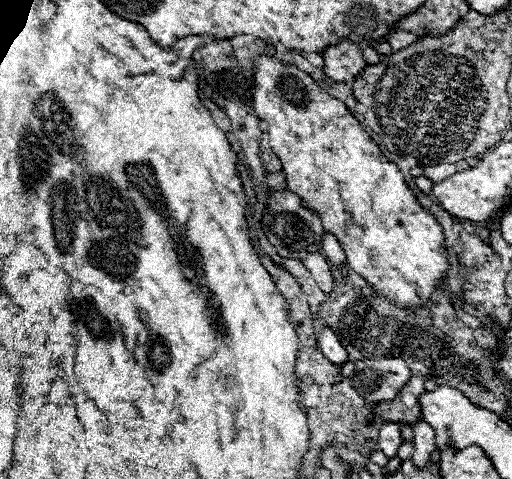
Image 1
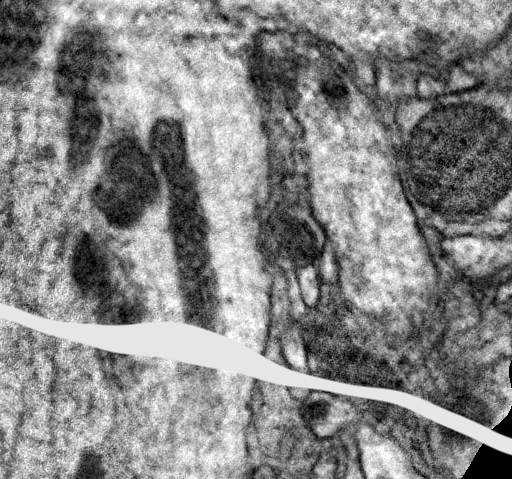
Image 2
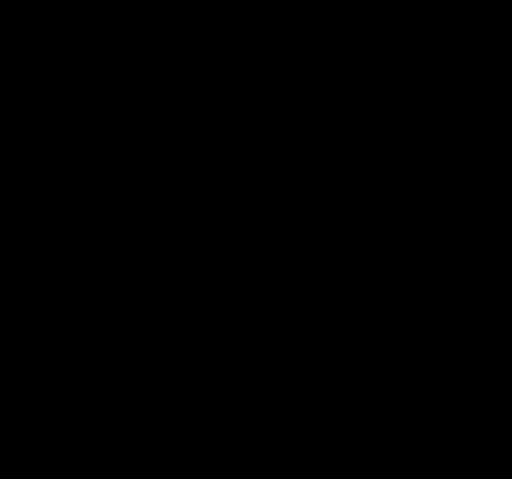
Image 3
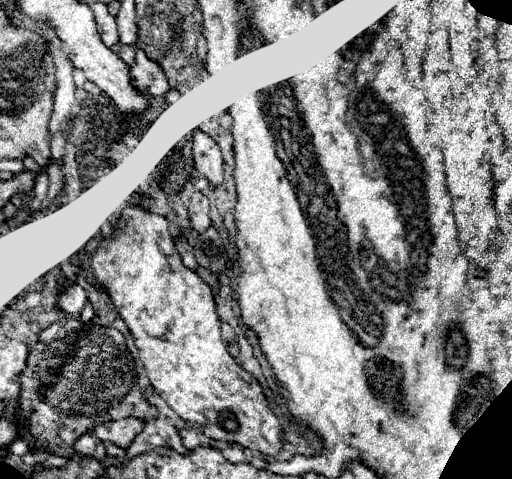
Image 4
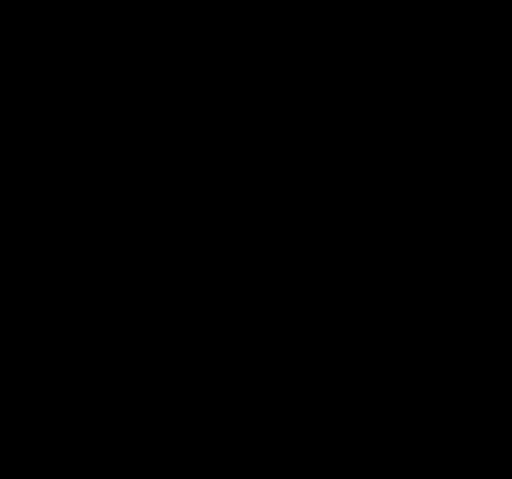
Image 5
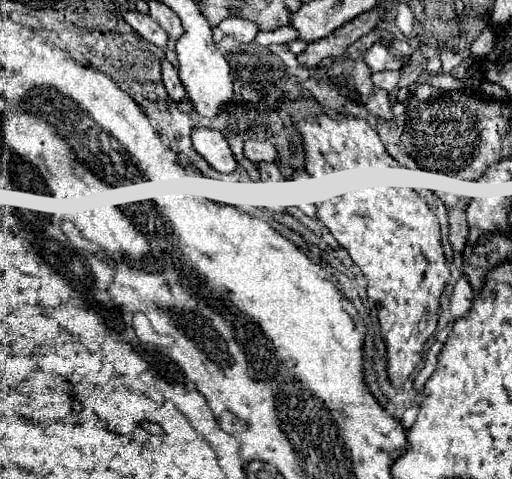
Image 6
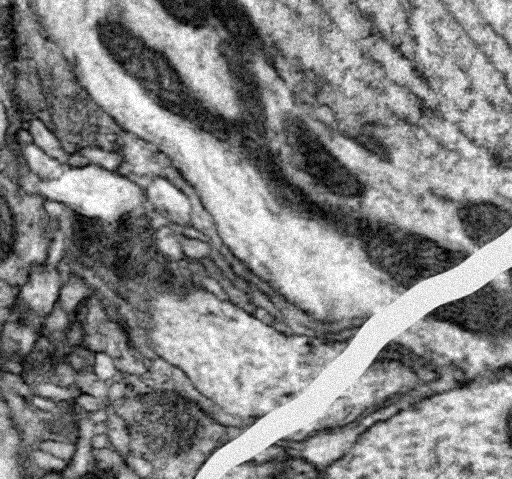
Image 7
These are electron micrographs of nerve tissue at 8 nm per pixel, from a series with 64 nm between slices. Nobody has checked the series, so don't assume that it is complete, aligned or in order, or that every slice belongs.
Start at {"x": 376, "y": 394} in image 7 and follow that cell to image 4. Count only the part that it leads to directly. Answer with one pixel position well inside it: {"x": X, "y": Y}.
{"x": 172, "y": 313}

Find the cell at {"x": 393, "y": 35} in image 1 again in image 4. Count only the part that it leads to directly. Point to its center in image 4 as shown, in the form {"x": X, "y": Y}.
{"x": 88, "y": 445}

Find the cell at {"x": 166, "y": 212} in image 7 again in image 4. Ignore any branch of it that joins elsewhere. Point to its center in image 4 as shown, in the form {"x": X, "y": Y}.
{"x": 208, "y": 160}

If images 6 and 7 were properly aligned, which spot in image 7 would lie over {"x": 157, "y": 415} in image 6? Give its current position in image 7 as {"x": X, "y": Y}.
{"x": 412, "y": 119}

